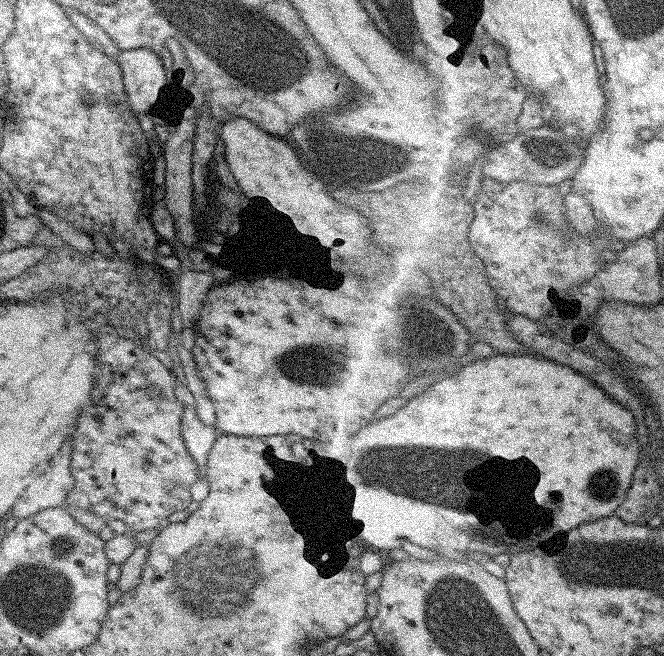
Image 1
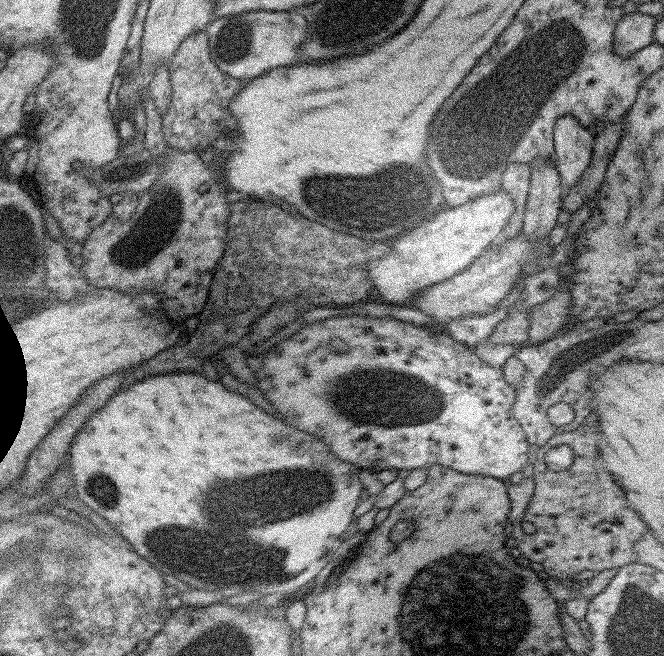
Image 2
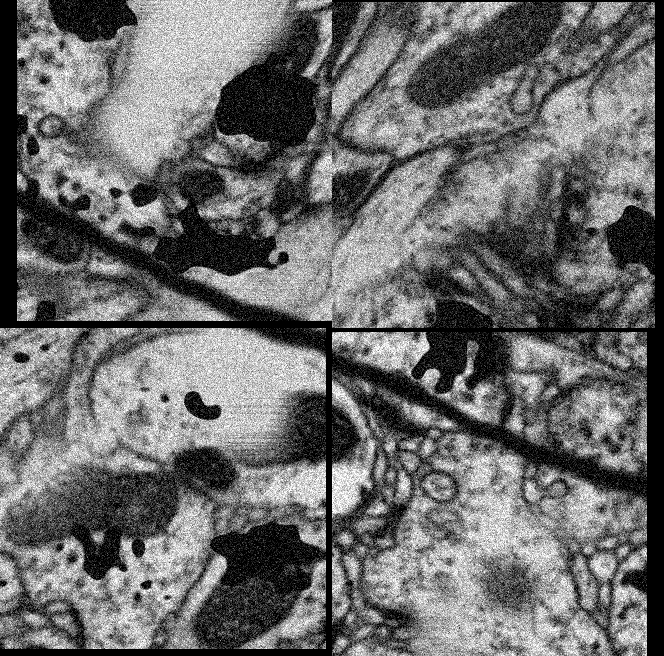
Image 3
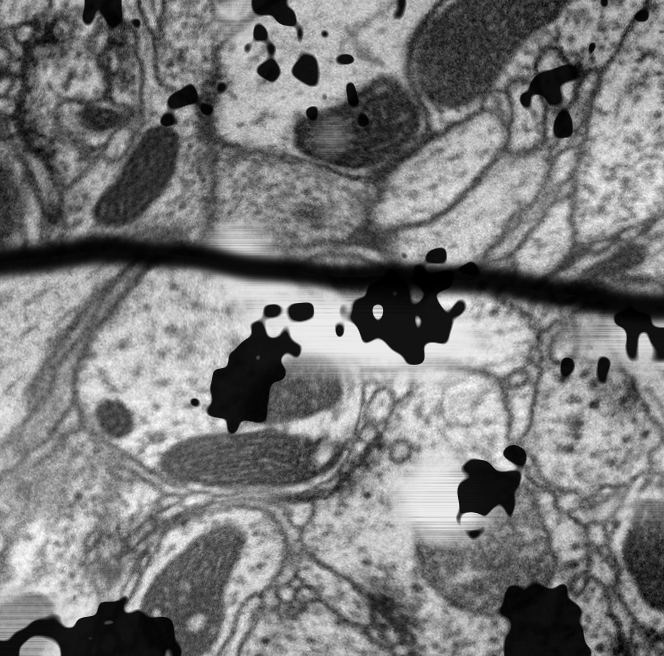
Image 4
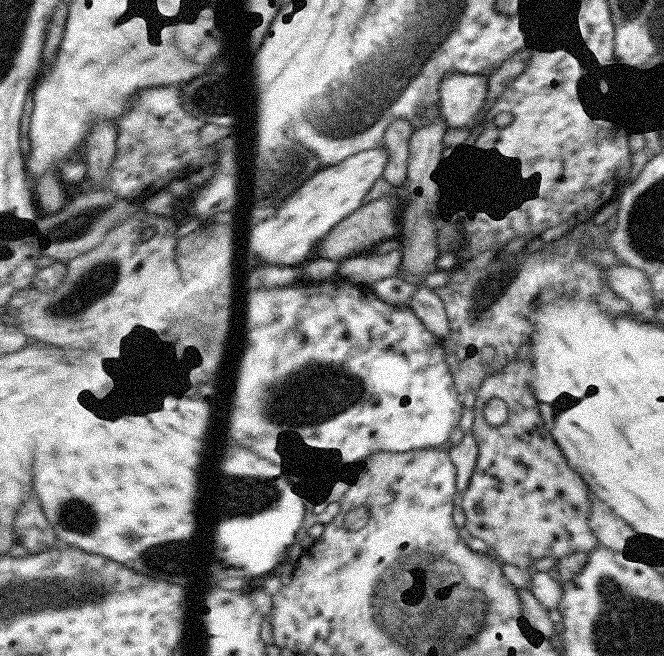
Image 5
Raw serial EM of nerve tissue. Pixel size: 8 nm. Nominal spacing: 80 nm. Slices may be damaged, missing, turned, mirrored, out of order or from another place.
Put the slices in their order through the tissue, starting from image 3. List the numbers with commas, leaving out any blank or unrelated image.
3, 1, 5, 2, 4

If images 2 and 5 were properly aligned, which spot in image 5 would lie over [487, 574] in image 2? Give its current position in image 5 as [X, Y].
[443, 564]

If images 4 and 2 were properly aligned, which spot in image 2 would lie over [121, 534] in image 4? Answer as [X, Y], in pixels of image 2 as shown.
[108, 608]

